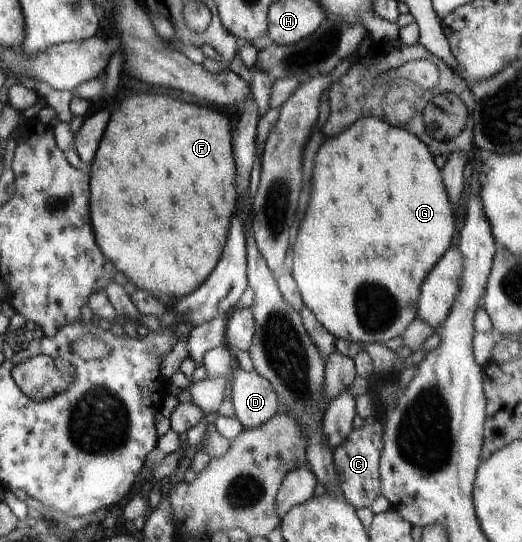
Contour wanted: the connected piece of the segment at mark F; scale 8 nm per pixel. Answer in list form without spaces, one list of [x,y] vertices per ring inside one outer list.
[[[139,94],[139,96],[127,96],[121,100],[119,110],[113,114],[113,120],[109,118],[105,136],[99,142],[99,150],[95,154],[95,160],[91,164],[91,202],[90,219],[93,227],[95,242],[101,249],[103,256],[111,260],[116,272],[125,274],[129,288],[137,288],[147,291],[154,297],[171,296],[171,298],[182,299],[184,296],[195,292],[206,280],[223,252],[223,246],[227,242],[227,232],[231,224],[231,216],[236,212],[235,208],[235,174],[236,162],[233,160],[233,124],[232,116],[219,113],[210,107],[199,108],[193,104],[185,104],[179,100],[173,100],[169,96],[161,94]]]

